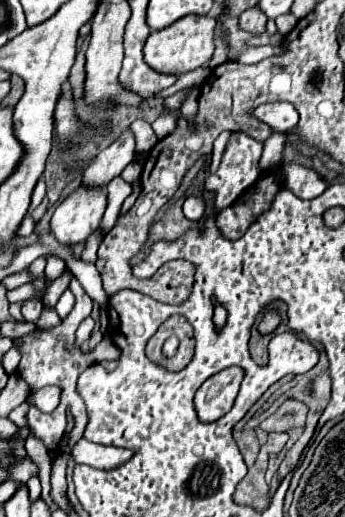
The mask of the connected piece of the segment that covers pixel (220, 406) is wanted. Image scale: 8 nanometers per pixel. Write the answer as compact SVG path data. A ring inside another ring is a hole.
M228 367L222 373L212 375L196 391L196 411L204 423L212 423L226 415L238 395L244 371L240 367Z

